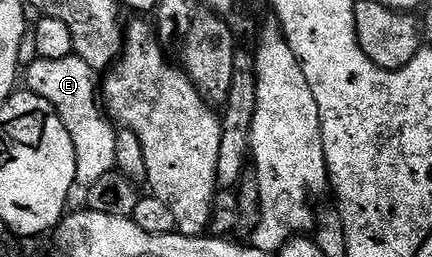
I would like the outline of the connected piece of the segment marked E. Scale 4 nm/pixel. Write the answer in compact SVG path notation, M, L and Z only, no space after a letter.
M70 55L54 61L38 59L24 73L23 80L28 91L39 98L47 98L51 106L59 114L63 126L67 126L67 134L71 134L71 142L75 142L75 158L77 159L77 184L87 190L103 178L103 174L114 171L117 167L115 158L115 138L118 129L109 119L102 101L99 99L99 76L83 58Z

